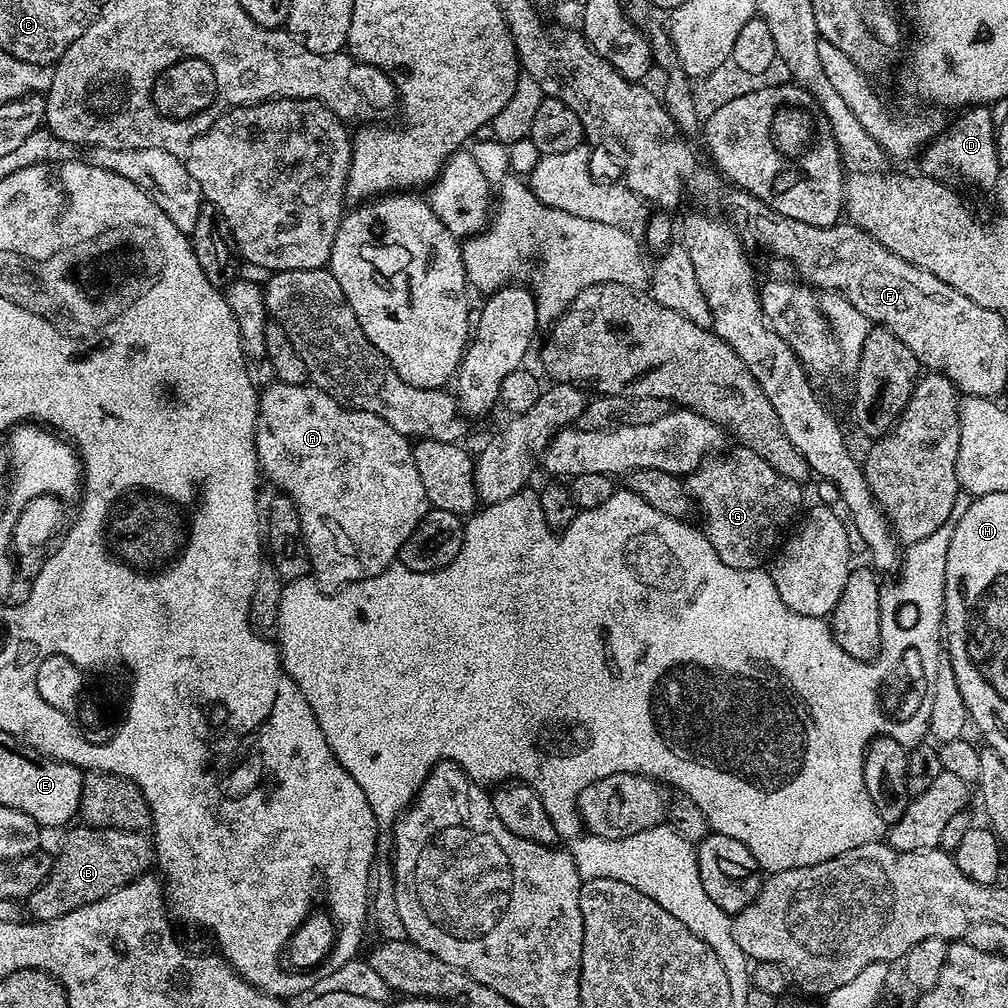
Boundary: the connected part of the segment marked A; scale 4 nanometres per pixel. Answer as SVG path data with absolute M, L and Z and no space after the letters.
M272 382L268 389L259 393L260 412L256 416L256 458L258 468L277 484L277 489L284 491L298 506L298 514L304 531L304 541L310 554L312 563L311 577L323 592L329 594L340 591L347 584L353 584L366 578L374 578L382 574L399 557L402 542L410 538L414 526L429 510L429 502L426 498L426 490L422 486L422 478L418 474L418 466L414 466L412 457L412 444L409 437L404 436L394 426L390 426L382 418L378 418L372 412L353 412L337 402L325 389L312 382L302 384L282 384Z

